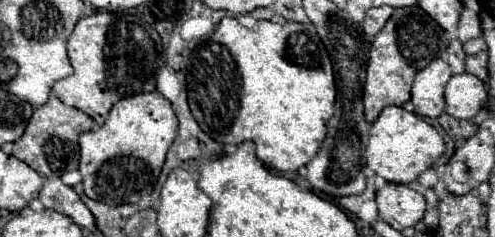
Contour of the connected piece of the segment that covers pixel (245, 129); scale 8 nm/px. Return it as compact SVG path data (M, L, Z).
M223 17L215 31L203 39L199 39L195 43L195 47L189 53L189 63L187 63L187 73L185 73L185 89L187 89L187 99L189 99L189 109L191 115L195 117L195 121L199 123L201 131L205 135L209 135L213 141L219 141L223 145L241 145L245 141L251 141L255 145L255 155L261 163L265 163L265 167L273 167L275 171L281 173L289 173L295 171L299 167L303 167L305 163L309 163L313 159L313 155L317 153L325 133L327 133L327 121L333 115L333 95L335 95L335 87L333 87L333 69L329 63L329 57L325 53L323 43L319 41L319 37L315 33L311 33L309 29L305 29L301 23L277 23L277 21L259 21L259 25L255 29L247 29L243 27L235 17Z

